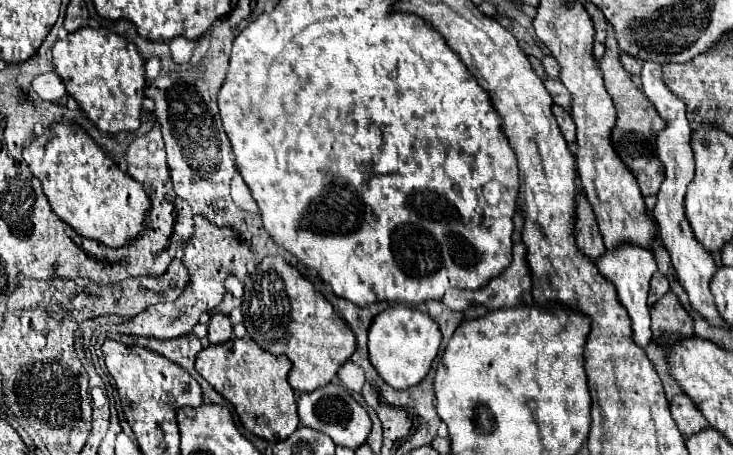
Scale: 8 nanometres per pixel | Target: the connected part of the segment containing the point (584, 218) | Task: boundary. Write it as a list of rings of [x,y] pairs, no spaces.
[[[584,189],[578,191],[578,223],[576,223],[576,243],[578,249],[588,255],[592,261],[596,257],[600,257],[604,253],[604,243],[602,243],[602,235],[598,231],[598,223],[594,219],[594,211],[584,195]]]

